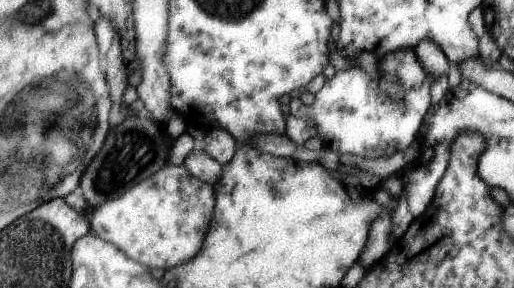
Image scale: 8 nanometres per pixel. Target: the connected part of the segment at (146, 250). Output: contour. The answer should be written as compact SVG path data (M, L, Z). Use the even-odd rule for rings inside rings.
M164 165L118 200L88 210L92 232L123 250L149 269L172 268L190 262L202 248L215 208L215 189L182 165Z

